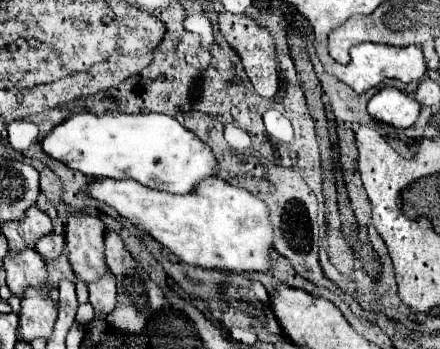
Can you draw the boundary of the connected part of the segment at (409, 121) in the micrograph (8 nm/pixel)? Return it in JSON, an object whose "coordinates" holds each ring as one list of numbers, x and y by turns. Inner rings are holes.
{"coordinates":[[386,86,370,98,368,114,394,128,410,128,420,114,420,104,408,94]]}

